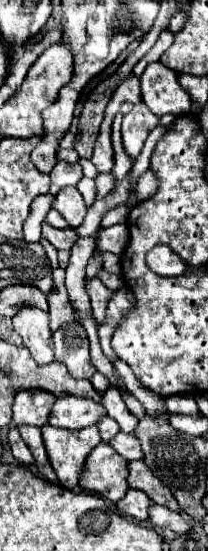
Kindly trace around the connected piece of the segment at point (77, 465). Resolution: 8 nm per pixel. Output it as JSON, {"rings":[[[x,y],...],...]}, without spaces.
{"rings":[[[44,425],[42,437],[54,473],[58,475],[58,481],[66,489],[78,487],[86,457],[100,443],[98,427],[92,425],[90,429],[66,431],[66,429],[54,429],[52,425]]]}

